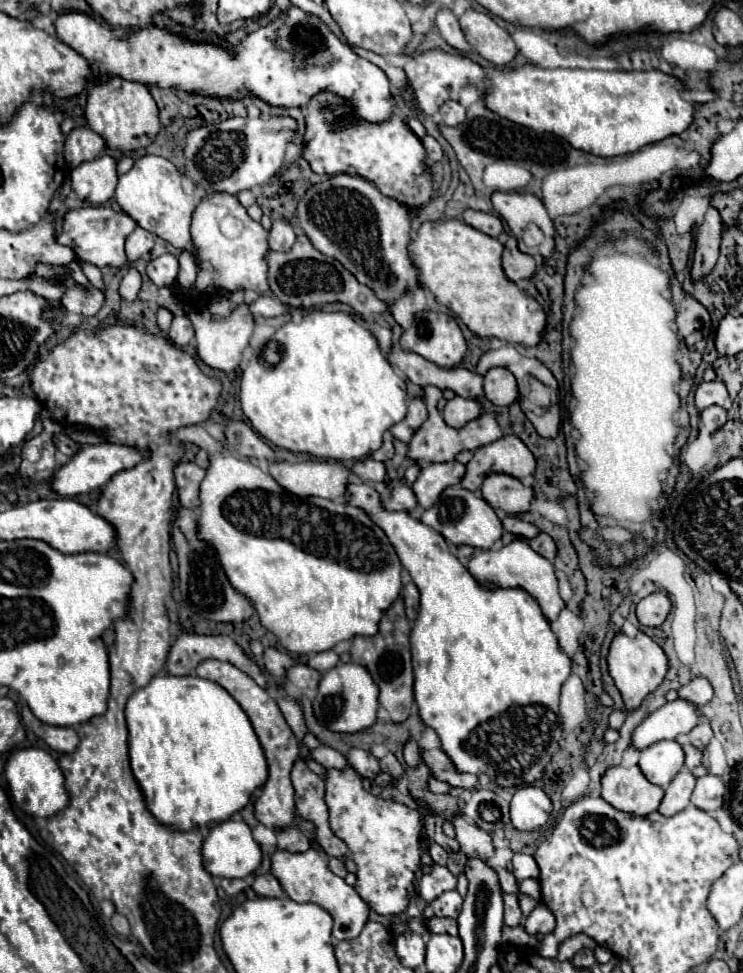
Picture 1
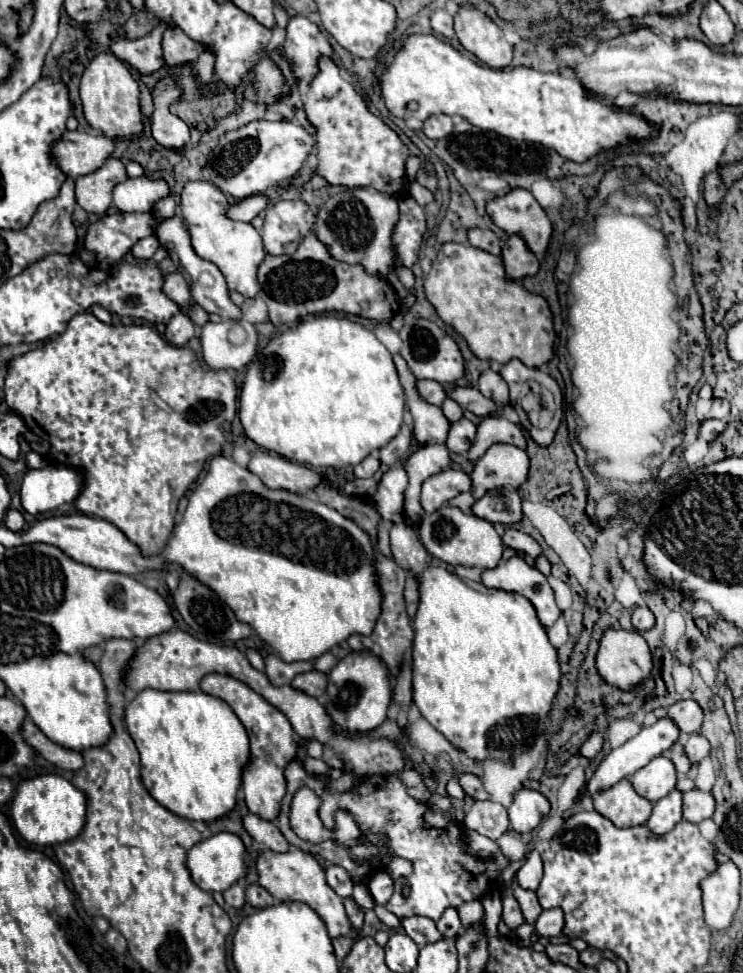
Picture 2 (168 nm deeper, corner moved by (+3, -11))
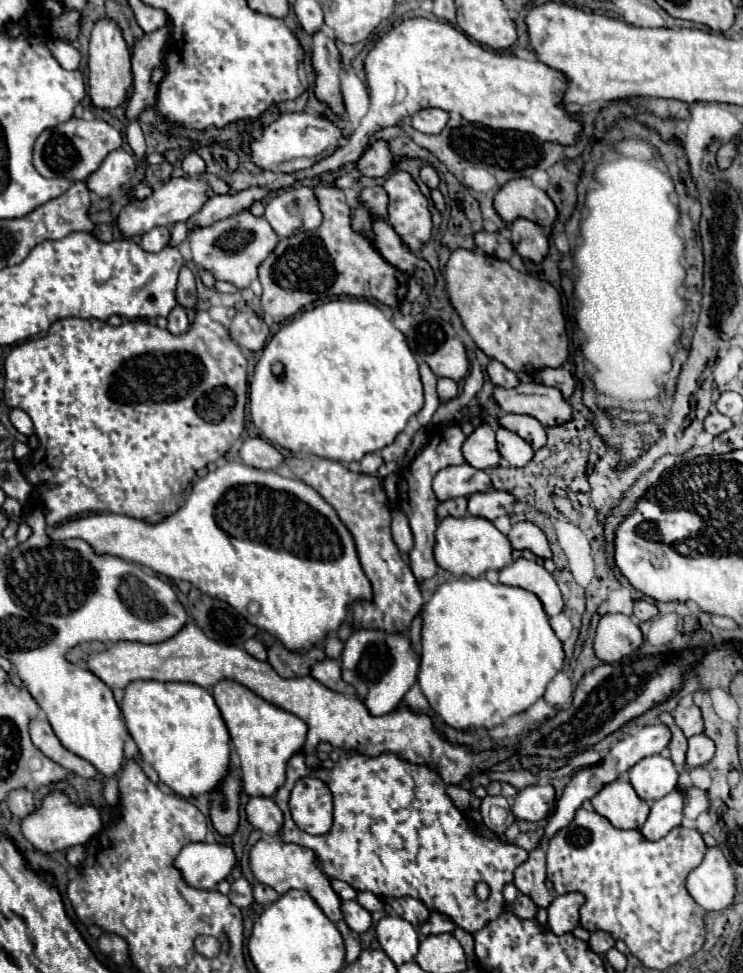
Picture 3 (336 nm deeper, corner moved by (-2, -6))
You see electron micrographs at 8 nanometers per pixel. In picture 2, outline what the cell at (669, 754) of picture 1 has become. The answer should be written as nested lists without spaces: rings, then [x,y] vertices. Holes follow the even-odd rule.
[[[664,755],[654,757],[646,767],[632,775],[632,787],[638,795],[652,803],[666,797],[676,787],[674,763]]]

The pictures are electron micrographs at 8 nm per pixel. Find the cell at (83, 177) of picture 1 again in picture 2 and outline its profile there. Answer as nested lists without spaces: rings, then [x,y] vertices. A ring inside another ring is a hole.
[[[110,157],[98,171],[76,179],[76,201],[84,211],[102,215],[112,203],[114,185],[126,179],[128,175],[124,163]]]

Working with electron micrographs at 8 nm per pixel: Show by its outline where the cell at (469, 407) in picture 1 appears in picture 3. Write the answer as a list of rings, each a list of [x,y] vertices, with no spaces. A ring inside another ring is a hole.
[[[481,422],[467,436],[461,450],[463,450],[463,458],[475,468],[487,468],[487,466],[501,464],[501,456],[495,444],[495,430],[487,422]]]

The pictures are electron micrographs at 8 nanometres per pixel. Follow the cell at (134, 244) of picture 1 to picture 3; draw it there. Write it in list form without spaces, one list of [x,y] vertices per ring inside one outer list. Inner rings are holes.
[[[159,226],[159,228],[141,236],[141,248],[147,252],[159,252],[167,246],[167,242],[169,242],[169,228],[167,226]]]

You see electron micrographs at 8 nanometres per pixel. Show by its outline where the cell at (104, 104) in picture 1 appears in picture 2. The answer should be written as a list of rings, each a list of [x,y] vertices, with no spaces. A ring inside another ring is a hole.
[[[98,53],[84,69],[80,79],[80,99],[86,121],[108,137],[136,137],[142,131],[142,113],[138,103],[140,91],[126,63],[112,53]]]

